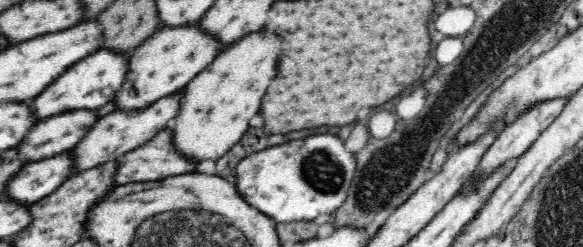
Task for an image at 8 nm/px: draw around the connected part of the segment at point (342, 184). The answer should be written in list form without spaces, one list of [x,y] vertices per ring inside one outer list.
[[[320,134],[320,136],[310,136],[306,140],[292,140],[280,146],[266,147],[240,160],[235,168],[235,188],[254,209],[258,209],[276,223],[314,221],[318,216],[334,214],[344,204],[354,178],[355,154],[346,151],[344,142],[338,136]]]

